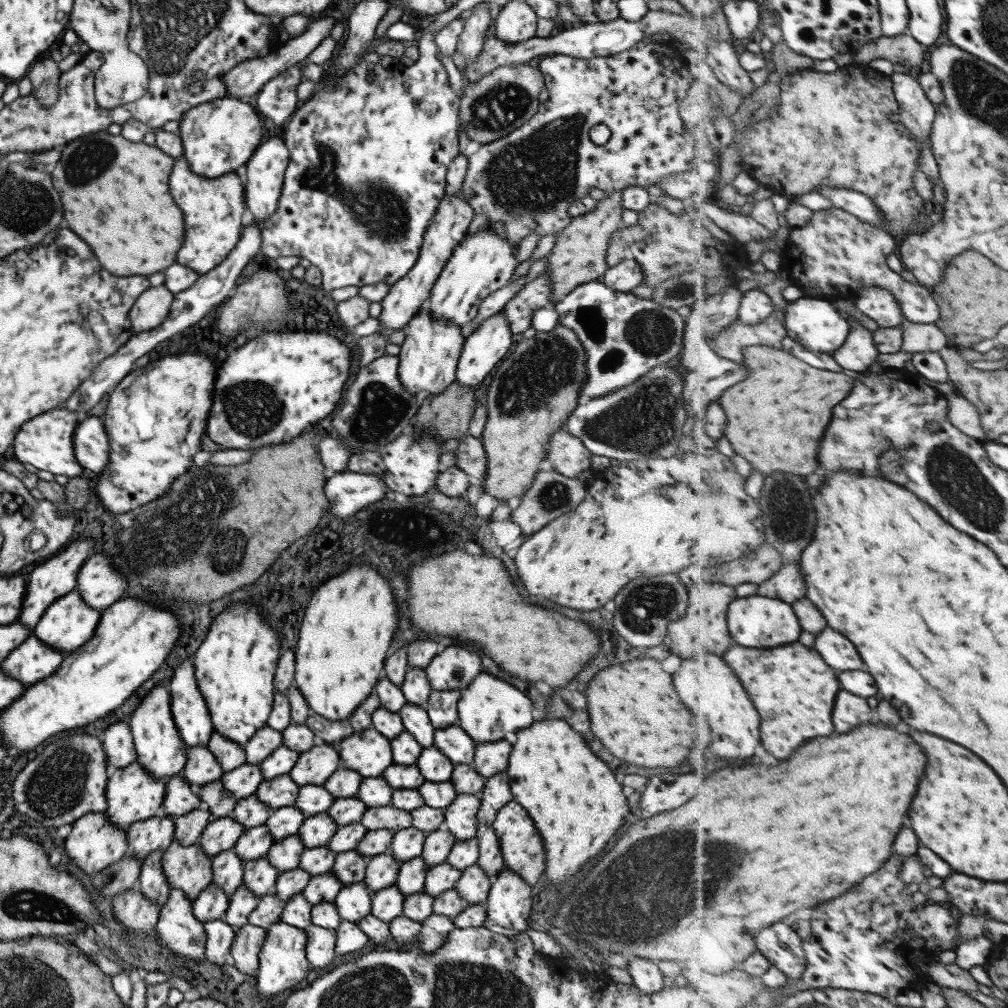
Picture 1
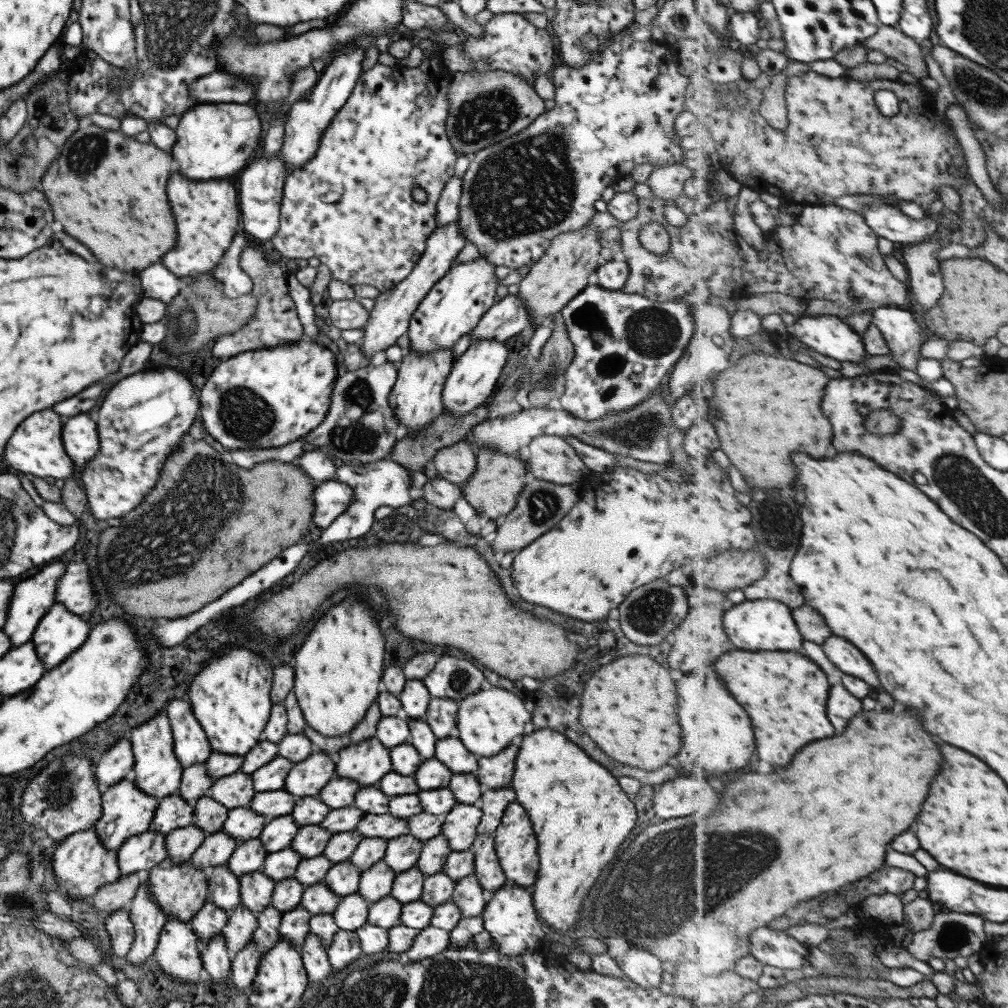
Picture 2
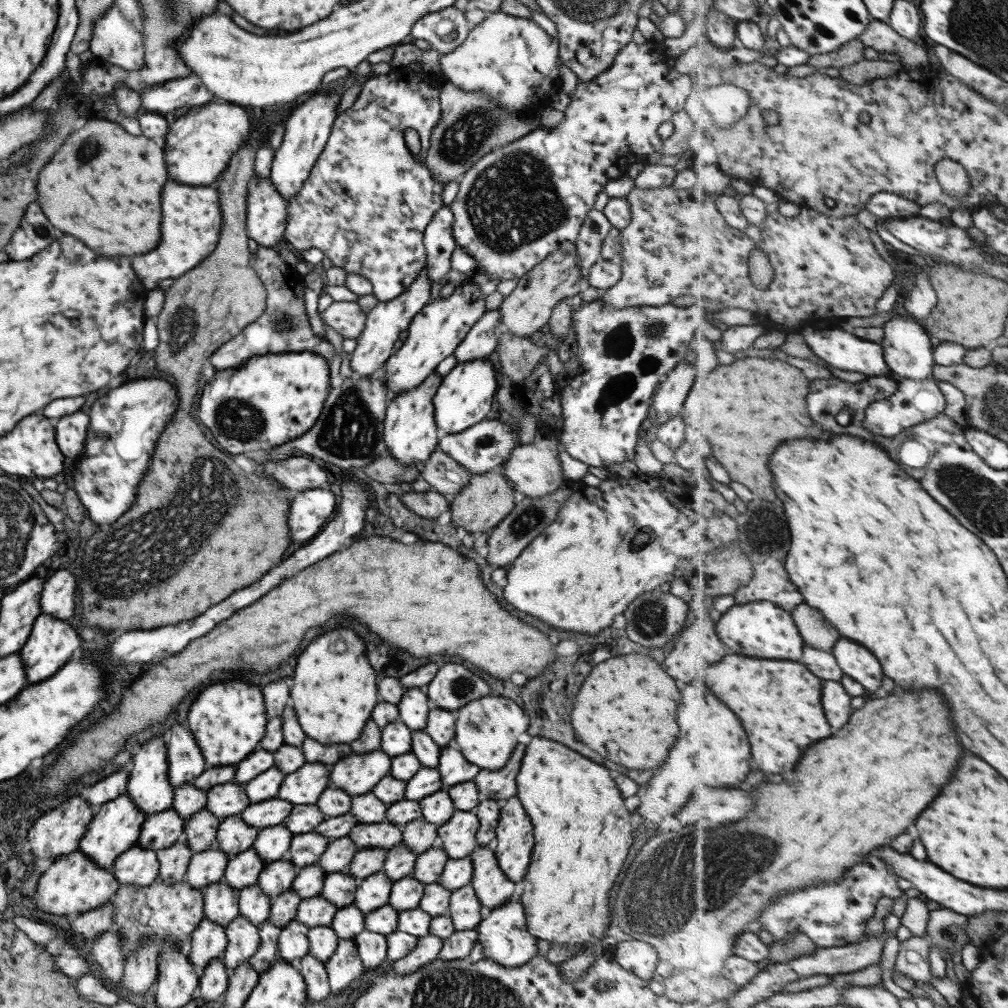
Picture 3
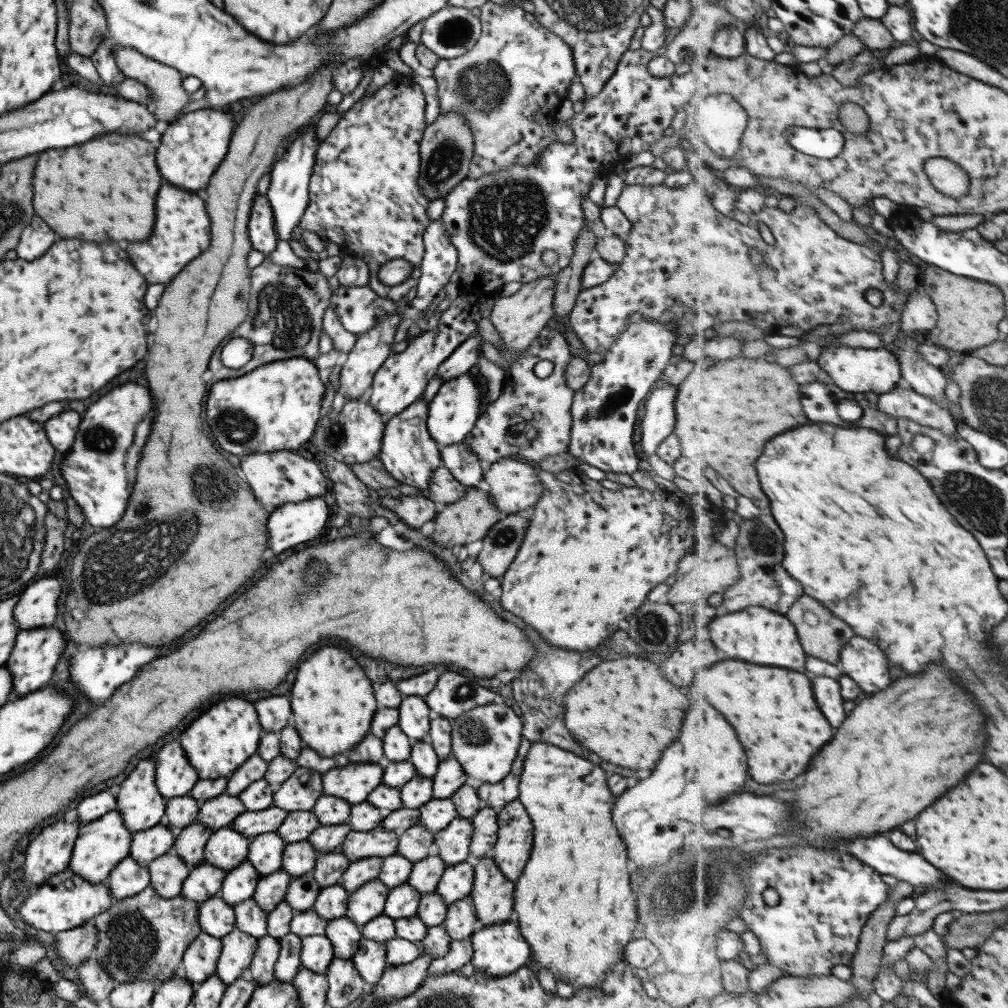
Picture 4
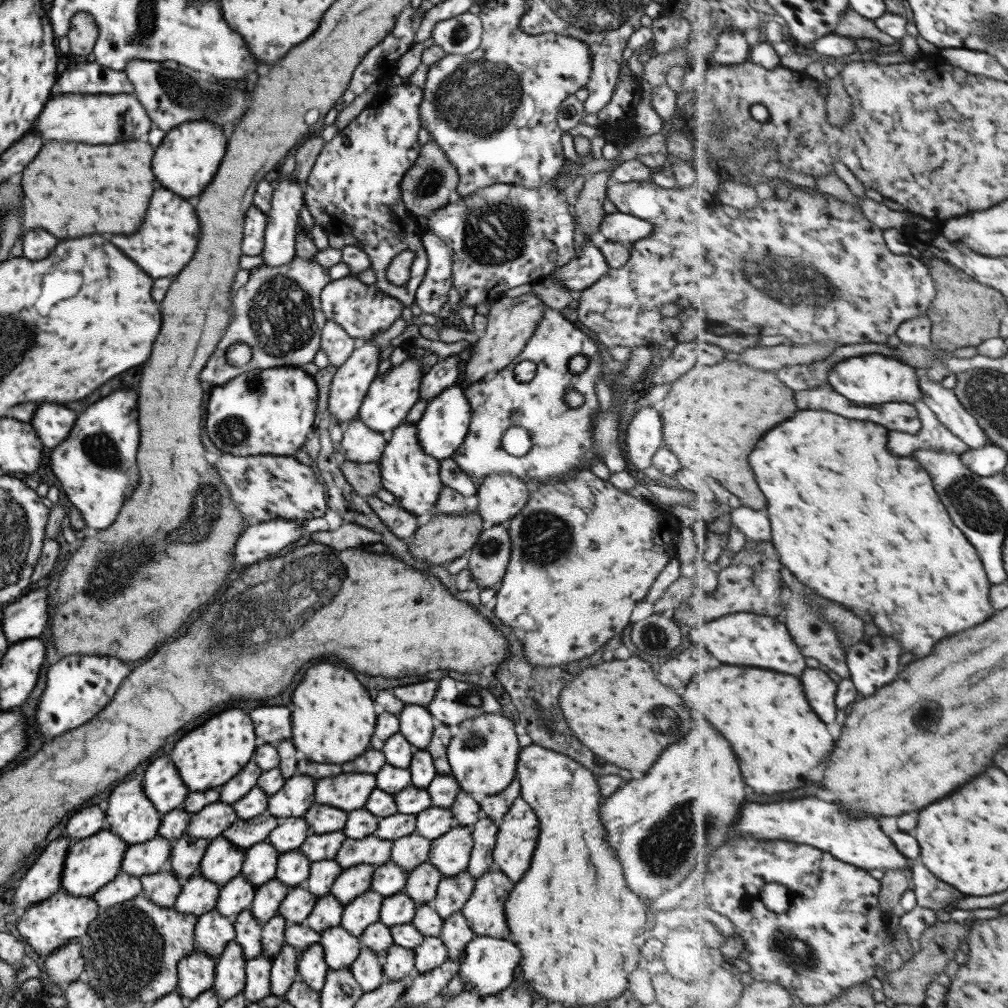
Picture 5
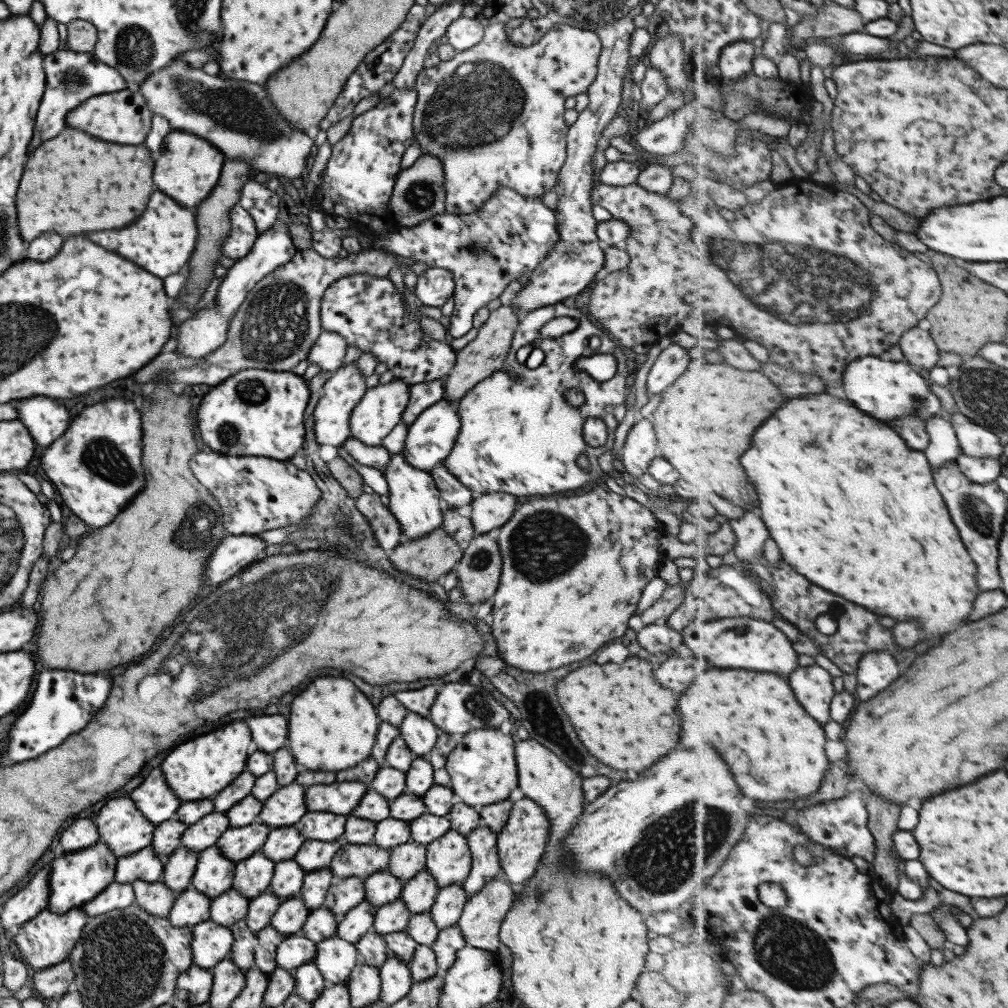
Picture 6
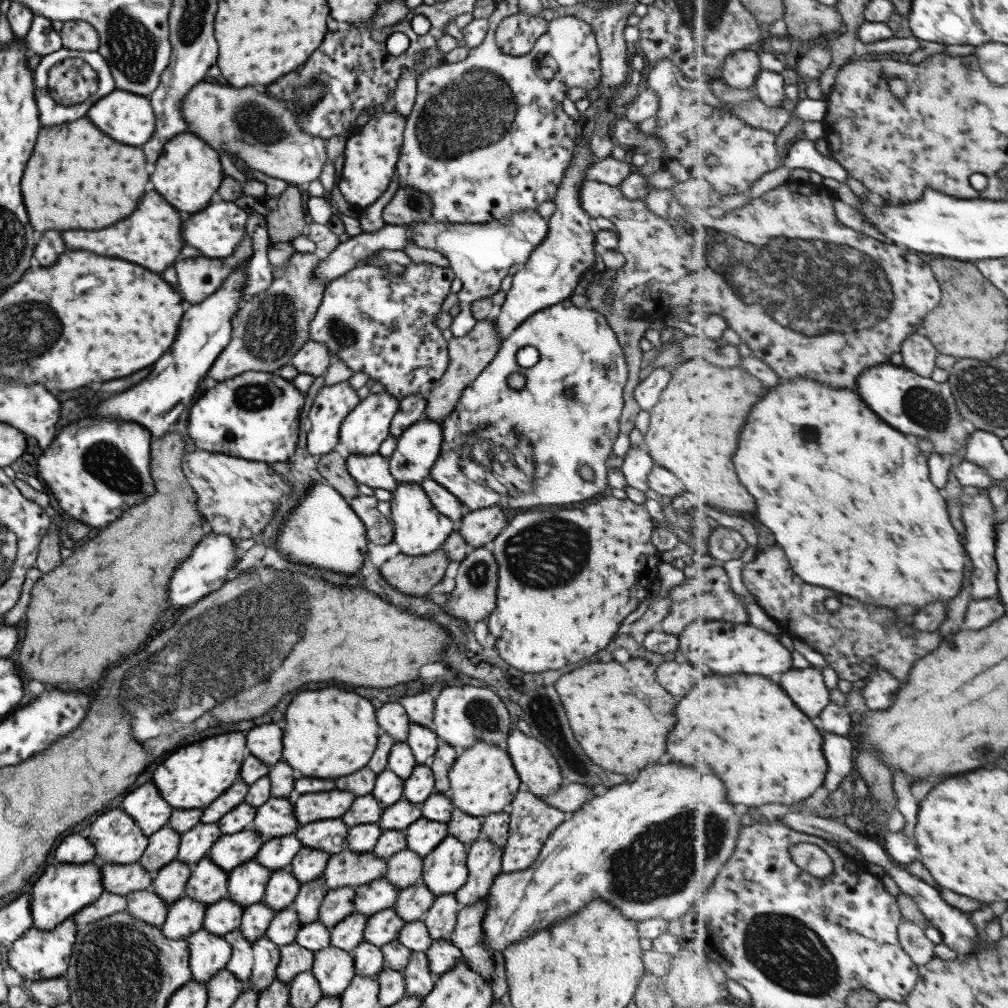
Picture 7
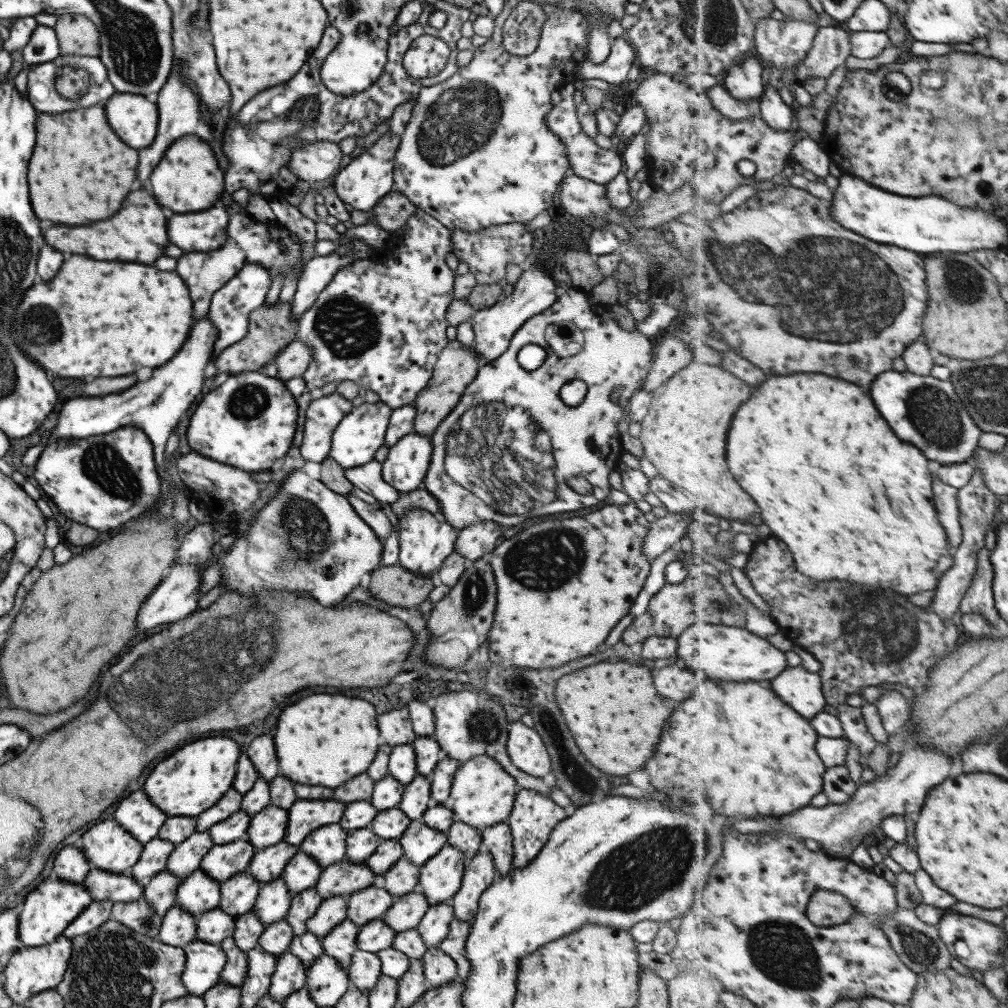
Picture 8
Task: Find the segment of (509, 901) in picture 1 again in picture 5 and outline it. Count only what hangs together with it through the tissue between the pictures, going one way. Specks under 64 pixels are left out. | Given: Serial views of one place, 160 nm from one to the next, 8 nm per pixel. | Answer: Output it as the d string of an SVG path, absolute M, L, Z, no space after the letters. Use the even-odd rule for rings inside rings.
M474 936L463 949L457 975L464 982L465 988L476 990L479 996L498 994L514 980L513 972L519 961L520 950L510 939Z

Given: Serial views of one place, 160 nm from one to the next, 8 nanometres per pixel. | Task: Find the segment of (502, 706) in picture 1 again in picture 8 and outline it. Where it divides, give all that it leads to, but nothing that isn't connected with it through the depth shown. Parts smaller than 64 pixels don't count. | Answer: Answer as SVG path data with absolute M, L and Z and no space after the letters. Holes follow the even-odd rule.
M479 755L459 763L452 778L448 807L459 822L479 833L489 826L506 822L518 790L514 778L494 758Z

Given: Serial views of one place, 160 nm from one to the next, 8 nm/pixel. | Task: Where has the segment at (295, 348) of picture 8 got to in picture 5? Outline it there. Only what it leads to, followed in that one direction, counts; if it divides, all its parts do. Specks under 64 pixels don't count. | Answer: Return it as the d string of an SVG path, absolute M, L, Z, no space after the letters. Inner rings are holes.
M326 320L321 330L319 348L327 355L329 364L339 367L357 347L358 341L349 336L335 322Z

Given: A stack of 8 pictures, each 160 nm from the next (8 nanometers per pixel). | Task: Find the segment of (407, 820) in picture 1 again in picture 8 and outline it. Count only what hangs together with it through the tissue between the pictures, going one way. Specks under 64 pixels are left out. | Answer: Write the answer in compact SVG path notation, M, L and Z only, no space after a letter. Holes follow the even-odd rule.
M342 860L322 868L314 888L323 900L331 897L347 897L376 883L378 880L374 872L364 863L351 864Z

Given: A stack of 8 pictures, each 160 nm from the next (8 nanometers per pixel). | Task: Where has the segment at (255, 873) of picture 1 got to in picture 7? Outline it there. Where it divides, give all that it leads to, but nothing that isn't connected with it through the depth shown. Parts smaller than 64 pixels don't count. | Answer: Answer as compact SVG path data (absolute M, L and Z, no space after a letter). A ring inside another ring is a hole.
M238 930L223 935L222 939L230 946L230 957L225 969L242 982L249 980L253 962L251 943L245 940Z

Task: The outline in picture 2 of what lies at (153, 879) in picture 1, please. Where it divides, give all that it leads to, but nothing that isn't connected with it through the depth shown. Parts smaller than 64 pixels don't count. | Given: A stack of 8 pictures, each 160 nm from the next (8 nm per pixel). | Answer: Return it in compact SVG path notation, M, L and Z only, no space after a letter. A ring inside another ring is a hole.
M147 883L138 884L128 907L127 916L133 924L135 936L125 959L131 964L139 965L147 958L151 958L159 938L159 930L163 928L166 918L161 907L154 901Z

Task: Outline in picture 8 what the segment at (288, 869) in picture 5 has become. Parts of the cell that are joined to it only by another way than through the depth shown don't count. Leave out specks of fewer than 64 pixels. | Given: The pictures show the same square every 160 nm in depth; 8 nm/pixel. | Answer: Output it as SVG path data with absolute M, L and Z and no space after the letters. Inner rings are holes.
M280 877L262 883L257 898L251 907L251 914L264 927L273 924L273 922L279 922L287 914L292 895Z

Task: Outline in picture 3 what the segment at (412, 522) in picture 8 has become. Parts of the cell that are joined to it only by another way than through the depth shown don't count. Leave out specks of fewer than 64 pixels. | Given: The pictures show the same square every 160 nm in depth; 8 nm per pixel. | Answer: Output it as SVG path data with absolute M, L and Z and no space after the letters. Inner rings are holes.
M433 371L419 385L406 390L405 393L399 393L387 403L382 430L385 454L399 461L400 465L413 465L420 471L431 452L438 446L432 398L441 380L442 378Z

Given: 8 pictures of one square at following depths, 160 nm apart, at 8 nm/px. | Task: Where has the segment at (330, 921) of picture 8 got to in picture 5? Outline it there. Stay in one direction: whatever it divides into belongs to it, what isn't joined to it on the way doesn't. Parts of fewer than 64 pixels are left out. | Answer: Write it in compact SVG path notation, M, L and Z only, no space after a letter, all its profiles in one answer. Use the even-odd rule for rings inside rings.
M367 864L342 869L330 886L330 893L345 906L352 898L369 890L373 871L374 866Z

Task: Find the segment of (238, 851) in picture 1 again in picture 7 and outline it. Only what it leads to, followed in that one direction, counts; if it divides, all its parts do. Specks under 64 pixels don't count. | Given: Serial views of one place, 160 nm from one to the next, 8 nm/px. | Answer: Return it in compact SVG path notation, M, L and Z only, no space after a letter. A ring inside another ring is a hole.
M229 898L206 905L202 929L220 937L233 932L233 930L238 930L242 909L240 904Z

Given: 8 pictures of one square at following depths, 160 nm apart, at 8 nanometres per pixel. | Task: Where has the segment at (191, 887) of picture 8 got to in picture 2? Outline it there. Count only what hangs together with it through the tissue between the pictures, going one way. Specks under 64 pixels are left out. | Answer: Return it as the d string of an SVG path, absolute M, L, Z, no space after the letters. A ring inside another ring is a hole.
M237 807L228 810L221 828L223 832L232 836L236 843L243 843L244 840L257 837L267 821L265 816L249 810L248 807Z

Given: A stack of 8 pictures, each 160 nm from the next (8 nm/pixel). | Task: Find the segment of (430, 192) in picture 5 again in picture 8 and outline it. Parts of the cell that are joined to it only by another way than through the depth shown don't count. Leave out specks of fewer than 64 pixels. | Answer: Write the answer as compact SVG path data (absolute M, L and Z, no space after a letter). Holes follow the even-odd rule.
M389 191L371 208L373 217L369 221L377 223L383 230L395 231L406 224L407 218L416 213L416 206L401 193Z

